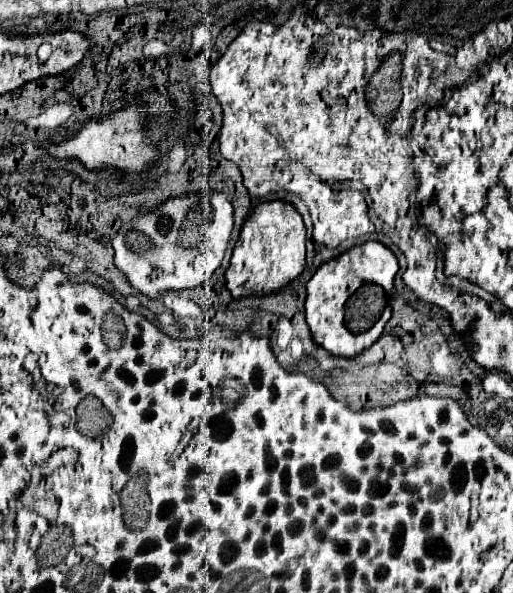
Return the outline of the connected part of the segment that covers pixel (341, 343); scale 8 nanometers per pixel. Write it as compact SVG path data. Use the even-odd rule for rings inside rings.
M365 243L361 247L353 247L341 257L323 263L307 283L307 301L305 301L307 323L315 343L325 347L331 355L339 357L353 357L363 349L371 347L383 333L385 323L391 319L391 299L387 291L393 291L397 271L399 271L397 257L385 245L377 243L375 245Z

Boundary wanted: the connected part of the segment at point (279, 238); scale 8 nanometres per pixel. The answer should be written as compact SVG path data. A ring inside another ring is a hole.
M289 201L259 203L241 227L241 235L233 247L231 263L225 273L231 295L261 295L277 291L291 283L305 269L305 225L301 213Z

